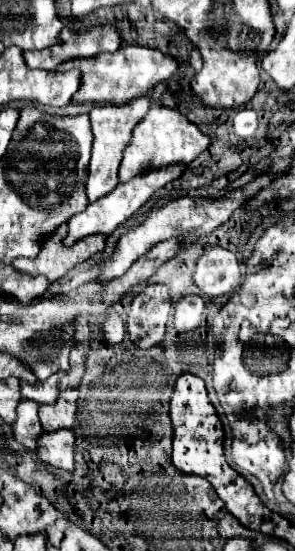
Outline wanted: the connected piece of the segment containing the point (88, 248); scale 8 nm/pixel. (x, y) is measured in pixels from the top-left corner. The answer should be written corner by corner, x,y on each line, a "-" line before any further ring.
60,225
56,233
44,237
40,253
36,255
34,263
40,275
48,277
50,283
58,281
62,275
66,275
76,263
92,257
94,253
100,253
104,249
104,235
88,235
82,241
78,241
72,247
64,247
62,239
66,237
66,225

